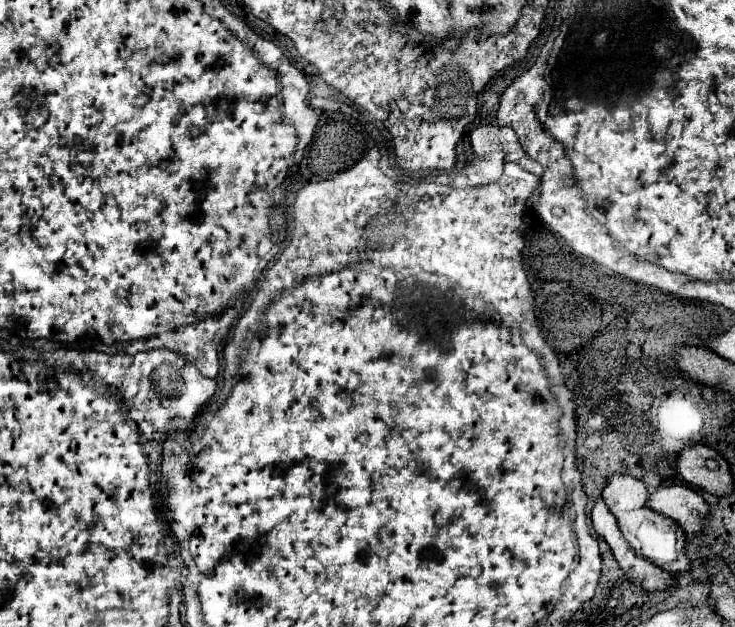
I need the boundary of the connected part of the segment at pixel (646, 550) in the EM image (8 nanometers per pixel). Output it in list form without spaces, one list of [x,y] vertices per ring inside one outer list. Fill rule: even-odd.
[[[611,476],[609,484],[603,490],[603,500],[605,500],[609,512],[617,518],[617,526],[619,526],[621,534],[625,536],[625,540],[631,544],[631,548],[639,556],[661,566],[661,564],[677,560],[675,542],[677,542],[679,526],[675,520],[651,510],[647,506],[647,496],[649,496],[649,490],[645,488],[645,484],[631,476]]]

